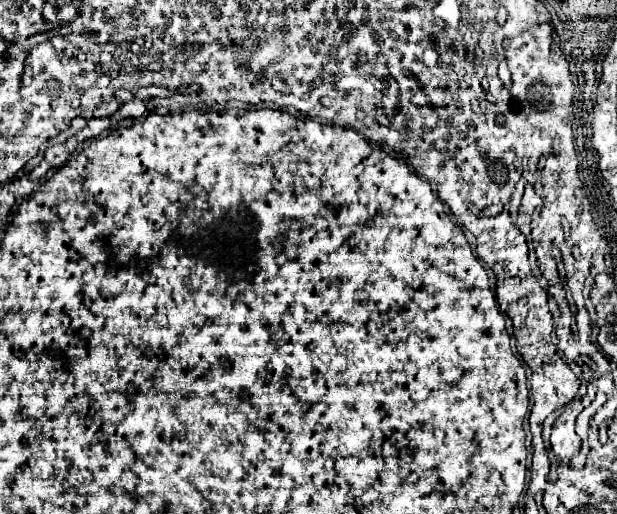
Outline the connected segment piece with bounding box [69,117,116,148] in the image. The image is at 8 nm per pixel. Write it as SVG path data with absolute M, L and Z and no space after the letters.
M109 117L92 118L88 120L86 127L69 139L69 145L71 144L73 148L76 148L78 144L83 143L90 138L98 137L102 132L110 129L116 122L115 120L115 118Z

